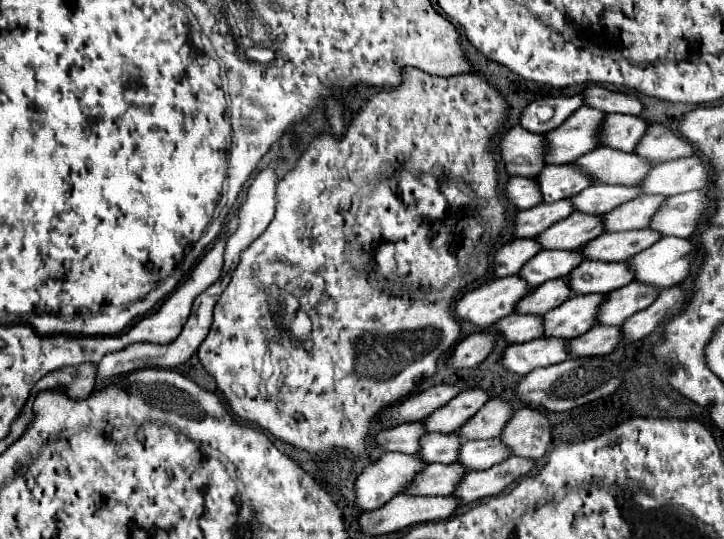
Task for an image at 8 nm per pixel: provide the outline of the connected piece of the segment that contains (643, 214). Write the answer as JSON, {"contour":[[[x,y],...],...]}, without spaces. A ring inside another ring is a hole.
{"contour":[[[640,195],[614,211],[604,215],[606,231],[632,231],[632,229],[646,229],[648,219],[656,213],[656,207],[664,203],[662,195]]]}

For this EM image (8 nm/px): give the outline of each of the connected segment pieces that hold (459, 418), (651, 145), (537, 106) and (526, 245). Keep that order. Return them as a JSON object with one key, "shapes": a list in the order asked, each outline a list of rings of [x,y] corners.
{"shapes":[[[[484,389],[462,391],[452,401],[448,401],[444,407],[440,407],[438,411],[434,411],[428,419],[424,419],[424,425],[426,425],[426,429],[430,433],[432,431],[454,433],[456,427],[462,427],[490,399],[492,399],[492,393],[484,391]]],[[[654,123],[648,127],[648,135],[636,147],[636,153],[640,153],[640,157],[648,157],[650,161],[660,163],[668,159],[688,157],[694,153],[694,147],[678,133],[674,133],[670,125]]],[[[584,95],[538,99],[524,109],[520,125],[532,133],[546,133],[556,129],[582,105],[584,105]]],[[[516,239],[516,241],[504,245],[494,255],[494,267],[492,267],[494,277],[516,275],[520,271],[520,267],[530,257],[534,257],[538,251],[540,251],[540,245],[534,239]]]]}

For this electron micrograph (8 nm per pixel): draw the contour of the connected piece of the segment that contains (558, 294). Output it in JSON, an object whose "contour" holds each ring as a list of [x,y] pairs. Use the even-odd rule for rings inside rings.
{"contour":[[[552,279],[540,287],[536,287],[532,293],[528,293],[518,305],[516,313],[534,313],[544,315],[552,307],[558,307],[566,299],[570,299],[572,291],[568,291],[568,285],[564,279]]]}

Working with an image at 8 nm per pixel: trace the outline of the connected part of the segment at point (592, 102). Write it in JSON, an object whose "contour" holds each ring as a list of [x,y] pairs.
{"contour":[[[592,85],[584,91],[586,105],[596,107],[604,113],[628,113],[628,115],[640,115],[644,111],[642,101],[632,93],[622,91],[610,91],[600,85]]]}

